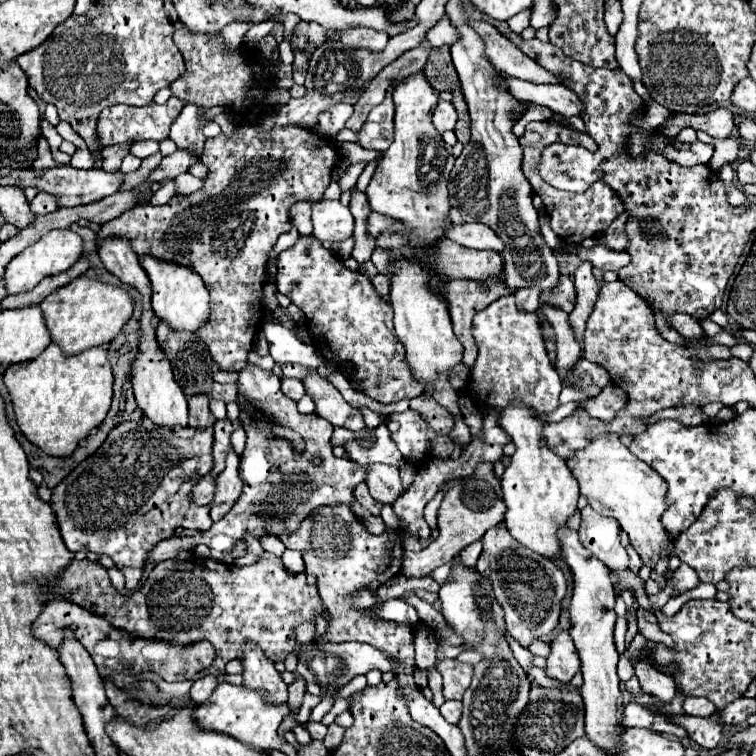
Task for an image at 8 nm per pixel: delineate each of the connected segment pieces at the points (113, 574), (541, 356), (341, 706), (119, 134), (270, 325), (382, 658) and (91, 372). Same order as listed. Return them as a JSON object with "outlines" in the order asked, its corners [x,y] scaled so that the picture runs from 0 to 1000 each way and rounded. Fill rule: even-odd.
{"outlines":[[[[146,750],[143,753],[143,761],[146,761],[146,769],[148,774],[161,784],[161,787],[175,787],[172,779],[167,779],[167,766],[164,766],[164,758],[156,753],[156,750]]],[[[667,390],[638,409],[627,419],[624,438],[632,475],[622,491],[622,515],[630,533],[669,536],[672,530],[688,530],[704,536],[712,546],[728,546],[741,536],[738,522],[743,504],[722,470],[712,419],[706,414],[685,411],[680,390]]],[[[455,922],[455,925],[444,925],[442,927],[442,935],[429,946],[429,951],[426,951],[426,956],[429,959],[437,959],[437,956],[442,956],[442,951],[452,943],[452,940],[460,940],[463,938],[463,933],[466,933],[466,922]]],[[[225,128],[217,139],[209,136],[196,136],[188,142],[177,142],[177,139],[148,139],[143,144],[138,144],[132,149],[130,157],[130,181],[135,187],[138,194],[151,192],[151,189],[161,189],[161,187],[190,187],[190,184],[201,184],[201,187],[214,187],[222,181],[225,176],[225,165],[228,160],[233,160],[233,155],[238,152],[238,144],[246,136],[238,134],[235,128]]],[[[352,425],[347,430],[347,440],[354,448],[357,456],[357,470],[362,472],[365,480],[376,483],[376,480],[394,480],[402,485],[421,485],[429,475],[423,475],[423,467],[413,459],[399,454],[386,435],[362,427],[362,425]]],[[[429,851],[423,856],[413,853],[407,858],[394,858],[394,890],[405,898],[405,901],[415,901],[418,906],[426,909],[429,922],[434,925],[444,925],[444,917],[450,909],[455,909],[463,898],[468,898],[471,893],[484,893],[489,885],[500,885],[500,888],[524,888],[526,877],[511,866],[508,861],[487,853],[487,851]]],[[[66,454],[48,475],[16,480],[5,491],[5,507],[19,533],[19,546],[34,578],[74,604],[95,599],[116,573],[130,565],[148,533],[148,483],[138,459],[122,459],[103,470],[85,470],[77,454]]]]}

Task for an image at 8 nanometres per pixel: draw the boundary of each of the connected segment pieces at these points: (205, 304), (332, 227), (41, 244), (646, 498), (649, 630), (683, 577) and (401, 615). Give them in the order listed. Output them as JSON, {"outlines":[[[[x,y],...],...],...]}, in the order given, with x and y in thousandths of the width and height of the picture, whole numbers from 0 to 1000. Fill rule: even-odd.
{"outlines":[[[[185,340],[185,348],[201,374],[201,409],[206,419],[220,425],[228,438],[259,440],[278,425],[278,388],[265,364],[254,361],[254,356],[222,351],[220,345],[201,345],[198,340]]],[[[421,266],[413,271],[413,298],[415,313],[421,319],[450,319],[466,311],[468,306],[468,287],[460,274],[450,266]]],[[[69,303],[53,319],[48,319],[40,327],[34,327],[26,337],[21,337],[11,348],[11,356],[8,356],[8,364],[5,364],[11,388],[16,388],[16,390],[32,388],[37,382],[45,382],[58,366],[87,358],[90,353],[95,353],[108,340],[108,327],[111,324],[108,324],[106,311],[98,308],[95,303]]],[[[815,573],[791,575],[778,591],[765,594],[749,615],[767,639],[767,655],[778,660],[788,679],[812,684],[820,692],[820,700],[831,705],[833,718],[849,742],[860,739],[865,750],[876,726],[889,734],[889,716],[884,716],[884,705],[878,705],[878,697],[873,694],[884,642],[878,642],[878,634],[862,618],[839,604]]],[[[844,806],[844,837],[852,840],[854,845],[860,848],[873,848],[873,851],[881,851],[884,856],[889,856],[889,845],[884,840],[876,837],[876,832],[870,829],[868,824],[868,816],[852,806]]],[[[899,745],[899,750],[889,758],[889,769],[884,769],[870,787],[862,787],[862,795],[868,803],[876,803],[892,784],[905,784],[923,774],[926,774],[926,763],[915,755],[915,750],[910,750],[907,745]]],[[[516,792],[516,795],[505,798],[503,808],[497,813],[519,819],[519,821],[532,821],[540,827],[550,827],[556,821],[550,806],[537,792]]]]}

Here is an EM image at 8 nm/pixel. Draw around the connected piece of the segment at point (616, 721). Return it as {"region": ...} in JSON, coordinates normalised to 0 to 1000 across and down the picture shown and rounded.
{"region":[[[741,694],[738,700],[738,713],[741,713],[741,729],[743,739],[757,755],[759,763],[759,779],[757,779],[757,792],[754,792],[754,840],[759,845],[759,853],[765,858],[767,874],[770,874],[770,893],[772,893],[772,906],[767,909],[770,925],[772,925],[774,972],[778,972],[788,985],[799,991],[815,991],[815,964],[820,964],[820,938],[823,933],[823,914],[820,914],[820,898],[815,893],[815,880],[817,880],[817,864],[812,856],[812,771],[810,771],[810,758],[807,753],[783,737],[778,726],[770,724],[765,716],[765,705],[754,700],[751,694]]]}

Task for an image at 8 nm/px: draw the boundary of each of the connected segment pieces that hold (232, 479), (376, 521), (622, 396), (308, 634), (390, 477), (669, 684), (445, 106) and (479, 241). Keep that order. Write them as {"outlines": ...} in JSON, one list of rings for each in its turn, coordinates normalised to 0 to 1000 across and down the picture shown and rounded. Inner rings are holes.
{"outlines":[[[[304,594],[299,602],[299,618],[286,631],[283,660],[275,668],[280,689],[291,689],[296,684],[296,679],[302,679],[302,673],[307,673],[312,657],[317,657],[320,636],[315,628],[315,612],[317,612],[317,604],[310,599],[310,594]]],[[[474,663],[466,664],[466,676],[468,680],[479,685],[485,701],[495,708],[504,708],[509,702],[508,689],[503,683],[492,681],[487,675],[481,673]]],[[[804,509],[796,515],[794,522],[783,525],[775,544],[780,546],[780,552],[810,557],[817,549],[817,544],[828,538],[828,533],[831,533],[831,522],[817,509]]],[[[402,821],[392,829],[389,835],[389,845],[392,845],[392,853],[405,853],[410,848],[415,848],[418,843],[418,827],[413,827],[410,821]]],[[[500,612],[487,615],[481,639],[487,642],[489,655],[503,665],[519,668],[519,663],[524,663],[526,655],[532,652],[526,620],[516,615],[500,615]]],[[[857,874],[841,877],[841,896],[849,906],[849,914],[868,922],[870,927],[889,927],[894,919],[894,906],[886,893],[876,893]]],[[[579,134],[579,142],[574,147],[574,155],[571,155],[577,171],[582,176],[593,173],[593,171],[601,171],[603,165],[603,144],[598,136],[590,136],[590,134]]],[[[611,295],[611,298],[595,298],[590,303],[590,313],[624,329],[651,329],[661,332],[661,313],[640,298],[640,295]]]]}

